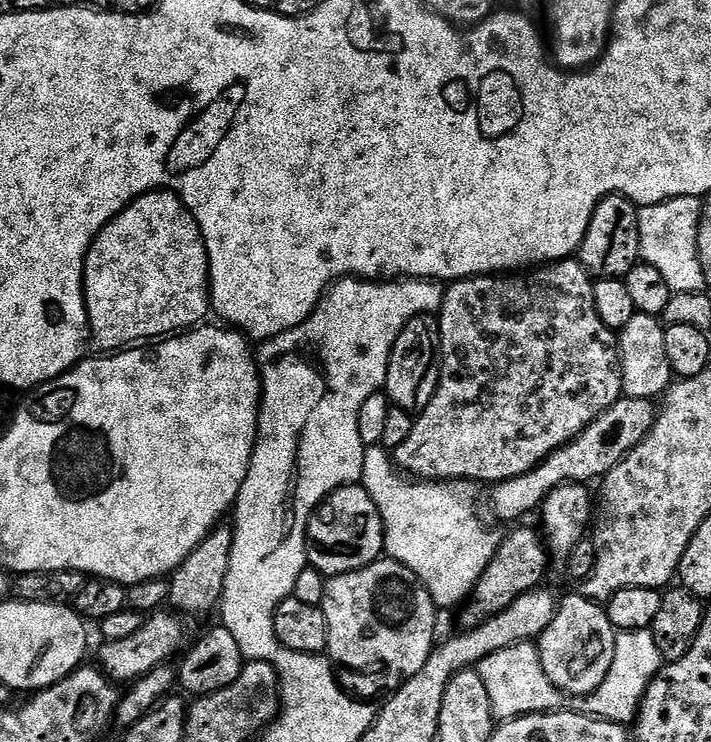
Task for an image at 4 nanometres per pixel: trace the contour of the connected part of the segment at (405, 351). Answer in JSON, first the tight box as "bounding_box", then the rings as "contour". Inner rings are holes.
{"bounding_box":[383,315,440,414],"contour":[[[435,315],[415,316],[406,322],[392,347],[383,391],[395,407],[418,414],[430,406],[440,381],[440,321]]]}

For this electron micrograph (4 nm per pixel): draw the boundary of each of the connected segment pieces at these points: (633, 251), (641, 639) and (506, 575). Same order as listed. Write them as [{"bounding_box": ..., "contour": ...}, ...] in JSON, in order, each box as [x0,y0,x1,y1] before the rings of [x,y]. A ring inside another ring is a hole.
[{"bounding_box":[578,196,641,280],"contour":[[[607,196],[601,200],[590,218],[586,238],[580,244],[578,259],[585,270],[596,278],[618,280],[630,274],[635,264],[641,263],[640,239],[638,238],[637,205],[625,196]]]},{"bounding_box":[583,631,662,725],"contour":[[[651,631],[619,633],[614,646],[614,662],[610,662],[610,674],[606,674],[606,682],[602,682],[596,692],[583,697],[583,711],[615,724],[631,725],[636,719],[636,711],[640,709],[641,698],[661,667],[662,657]]]},{"bounding_box":[460,526,550,629],"contour":[[[524,526],[513,527],[516,529],[509,536],[505,535],[501,539],[496,557],[486,566],[482,578],[470,593],[470,599],[463,605],[465,608],[460,620],[464,623],[461,625],[465,629],[474,628],[483,620],[488,620],[494,614],[506,610],[506,606],[510,606],[514,598],[526,594],[532,588],[541,587],[545,583],[544,575],[548,572],[548,560],[550,561],[548,545],[537,529],[535,532],[532,528],[520,527]]]}]

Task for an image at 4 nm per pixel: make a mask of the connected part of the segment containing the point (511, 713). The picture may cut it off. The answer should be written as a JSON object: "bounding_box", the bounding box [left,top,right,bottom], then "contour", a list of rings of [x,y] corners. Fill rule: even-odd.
{"bounding_box":[478,643,562,721],"contour":[[[535,643],[515,644],[512,648],[498,650],[494,655],[487,656],[485,660],[480,661],[478,671],[486,686],[486,694],[490,694],[492,715],[497,721],[512,720],[515,716],[525,716],[535,712],[554,712],[561,707],[562,693],[554,686],[554,682],[550,682],[540,661],[540,649]]]}

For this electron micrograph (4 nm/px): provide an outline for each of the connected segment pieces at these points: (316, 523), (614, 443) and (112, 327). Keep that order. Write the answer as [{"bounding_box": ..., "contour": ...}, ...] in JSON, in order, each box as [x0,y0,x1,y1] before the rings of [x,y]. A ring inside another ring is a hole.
[{"bounding_box":[308,484,384,578],"contour":[[[360,484],[328,493],[308,520],[308,562],[326,578],[341,576],[381,559],[384,523],[370,494]]]},{"bounding_box":[491,396,658,522],"contour":[[[621,396],[618,402],[614,402],[614,406],[610,406],[610,410],[598,414],[598,418],[594,418],[594,422],[590,422],[590,426],[586,426],[586,430],[582,430],[582,434],[578,434],[570,443],[564,444],[558,450],[554,450],[536,468],[518,478],[510,478],[506,482],[495,485],[491,489],[493,514],[500,520],[516,520],[512,522],[520,522],[523,521],[520,519],[527,512],[533,511],[532,513],[535,513],[543,505],[549,494],[558,486],[566,483],[587,485],[588,480],[599,481],[611,468],[618,466],[618,462],[622,462],[626,458],[626,454],[630,454],[630,450],[634,450],[634,446],[638,446],[642,442],[642,438],[646,438],[646,434],[650,434],[657,415],[658,408],[653,401],[646,398]]]},{"bounding_box":[84,190,211,354],"contour":[[[157,190],[139,196],[99,232],[84,260],[84,302],[90,344],[98,354],[165,339],[205,321],[211,311],[208,251],[197,220],[176,193]]]}]

